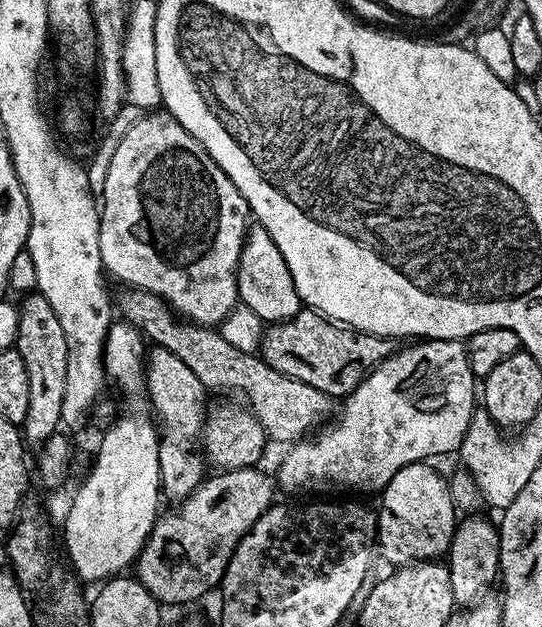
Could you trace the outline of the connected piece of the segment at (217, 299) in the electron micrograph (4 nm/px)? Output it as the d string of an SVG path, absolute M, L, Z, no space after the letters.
M150 111L128 130L127 134L120 139L120 145L116 148L116 153L112 158L112 163L108 166L106 178L104 179L104 189L100 196L100 255L102 256L103 270L111 278L115 277L118 281L123 281L123 286L132 289L143 289L160 299L164 299L166 304L178 314L179 317L196 325L207 327L221 326L222 320L233 313L239 304L237 289L238 260L241 259L241 251L245 246L247 230L252 224L252 214L244 195L236 191L236 183L220 171L220 167L204 151L171 113L165 111Z

